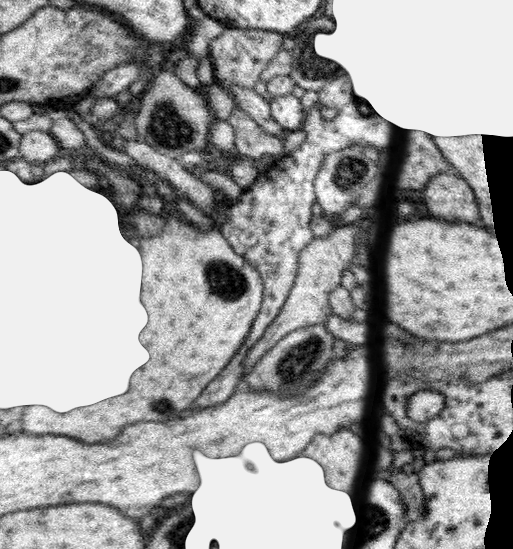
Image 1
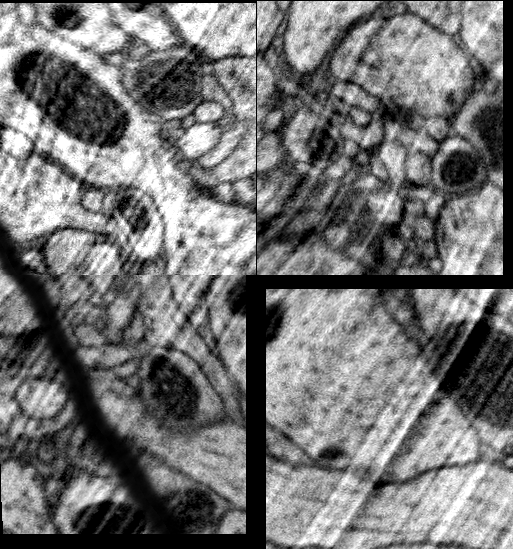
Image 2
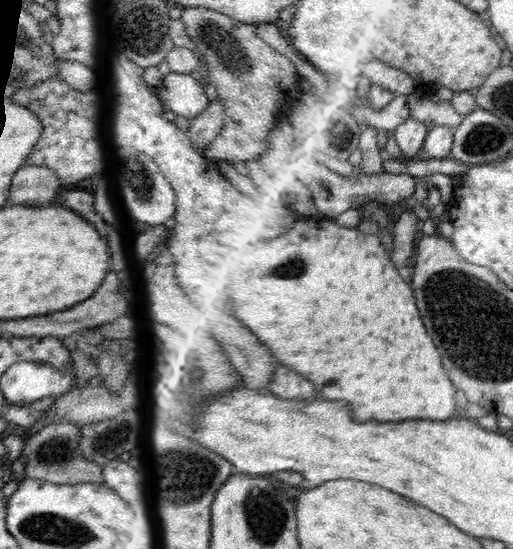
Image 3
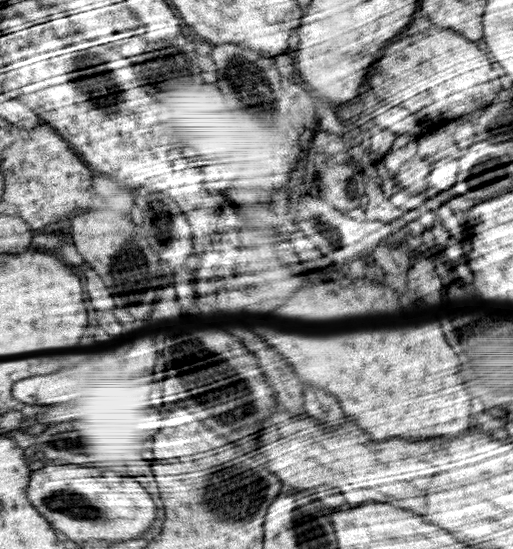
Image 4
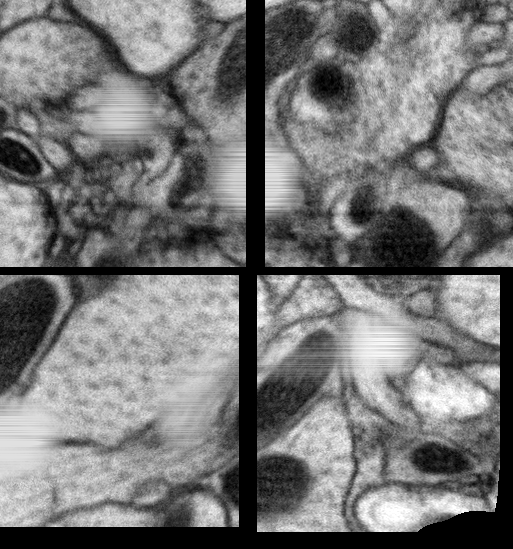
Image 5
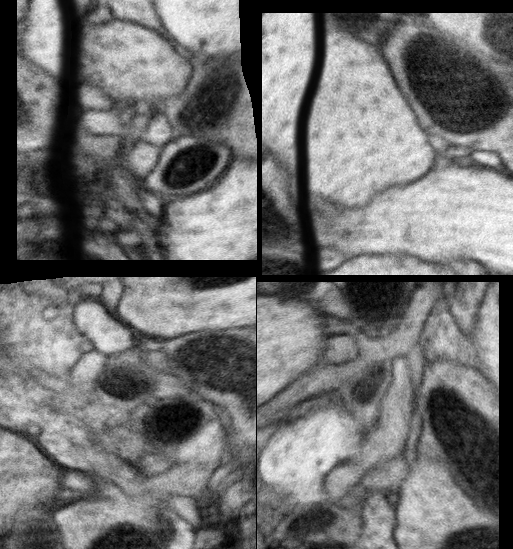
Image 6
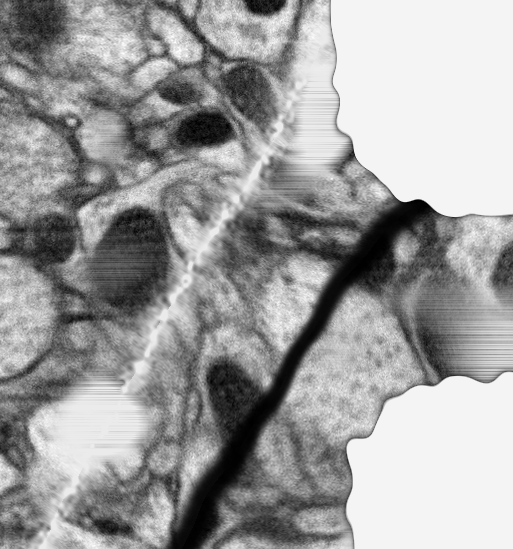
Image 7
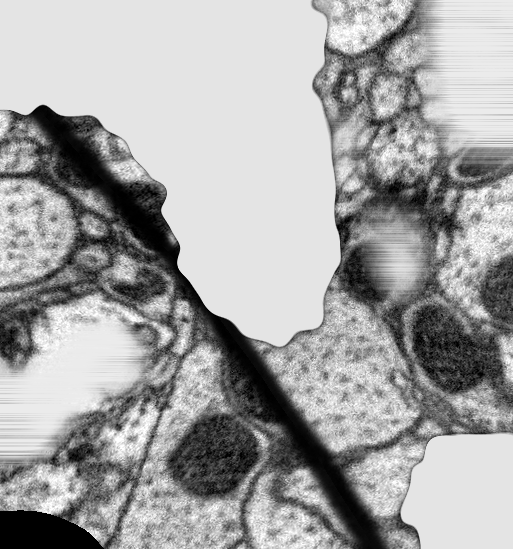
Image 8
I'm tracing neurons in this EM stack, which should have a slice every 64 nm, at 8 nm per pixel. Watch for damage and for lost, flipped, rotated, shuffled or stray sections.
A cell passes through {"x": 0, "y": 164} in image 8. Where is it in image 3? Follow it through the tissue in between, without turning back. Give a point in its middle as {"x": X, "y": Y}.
{"x": 34, "y": 185}

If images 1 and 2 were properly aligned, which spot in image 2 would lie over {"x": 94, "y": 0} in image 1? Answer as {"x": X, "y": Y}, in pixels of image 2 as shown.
{"x": 360, "y": 10}

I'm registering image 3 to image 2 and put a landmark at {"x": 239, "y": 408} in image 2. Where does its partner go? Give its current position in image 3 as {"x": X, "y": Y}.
{"x": 261, "y": 366}

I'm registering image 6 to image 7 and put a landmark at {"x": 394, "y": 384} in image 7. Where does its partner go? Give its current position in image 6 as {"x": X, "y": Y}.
{"x": 380, "y": 128}

